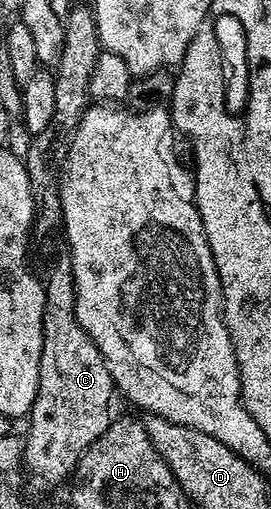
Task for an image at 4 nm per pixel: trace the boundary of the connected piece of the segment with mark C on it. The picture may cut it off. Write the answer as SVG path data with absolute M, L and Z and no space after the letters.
M69 254L62 256L50 267L50 272L44 275L46 296L44 297L44 321L42 322L42 352L40 353L40 381L36 401L28 416L30 433L24 441L24 455L30 458L35 471L42 471L49 475L49 479L58 479L69 471L74 459L82 447L91 447L108 429L112 422L110 415L110 398L116 395L116 388L112 377L108 373L108 365L96 349L92 337L84 333L80 321L76 321L76 289L74 288L74 274Z

